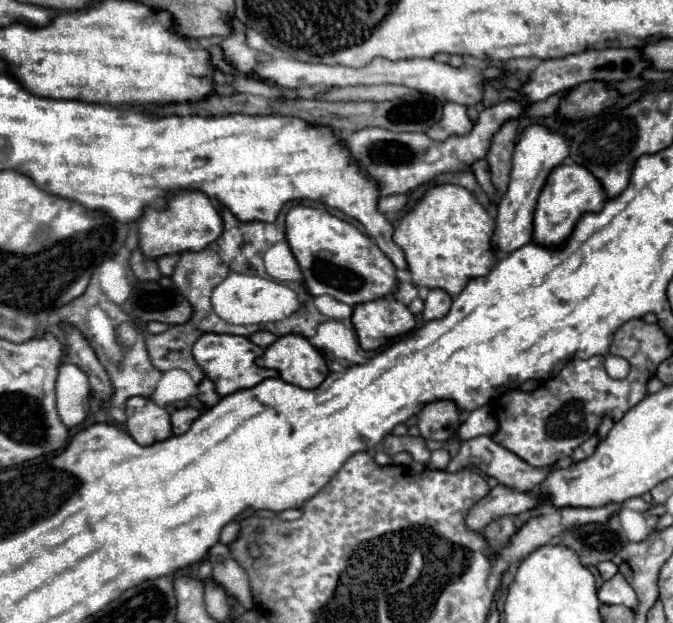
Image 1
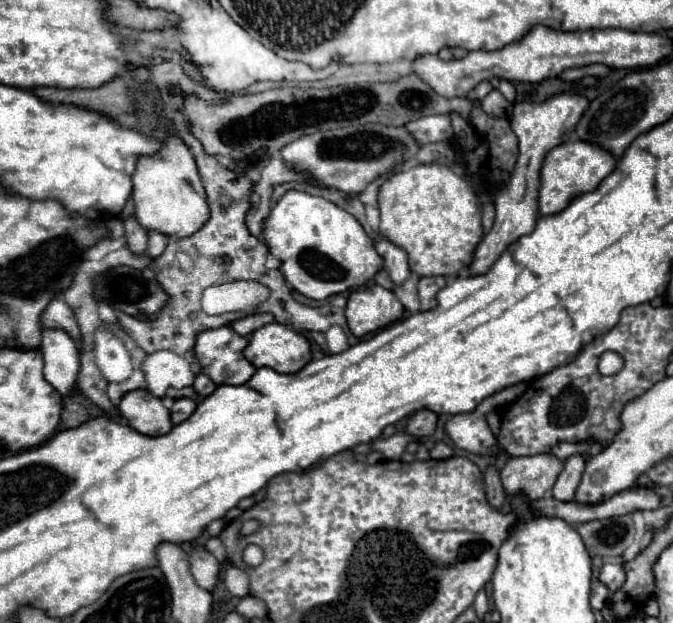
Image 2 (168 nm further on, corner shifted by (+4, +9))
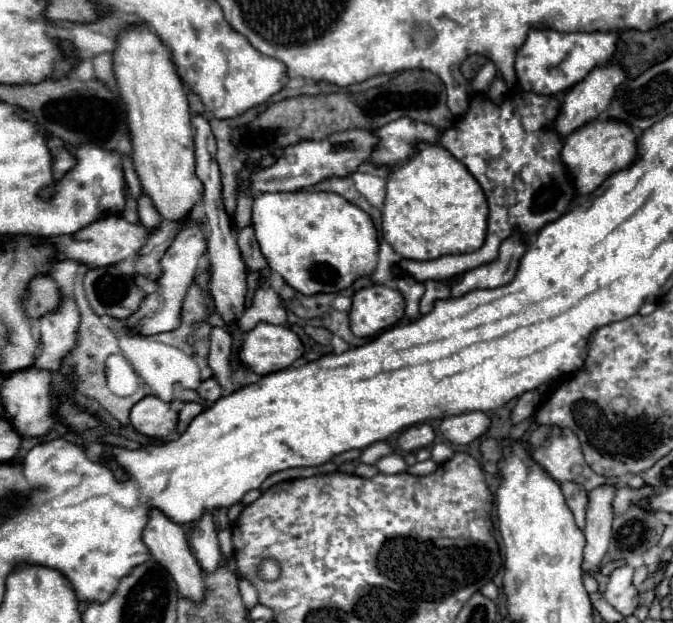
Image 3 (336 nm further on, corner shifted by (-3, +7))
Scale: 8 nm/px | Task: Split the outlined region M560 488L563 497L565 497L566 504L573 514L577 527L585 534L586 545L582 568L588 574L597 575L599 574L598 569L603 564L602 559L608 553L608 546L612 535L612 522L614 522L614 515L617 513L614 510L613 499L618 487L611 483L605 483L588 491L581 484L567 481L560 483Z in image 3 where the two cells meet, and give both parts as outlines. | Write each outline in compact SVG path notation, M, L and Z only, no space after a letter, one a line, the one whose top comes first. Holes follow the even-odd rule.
M575 482L560 483L560 488L565 497L569 510L571 510L578 528L582 530L586 526L586 509L588 503L588 490Z
M605 483L588 491L586 526L582 530L586 538L582 568L588 574L599 574L602 559L608 553L612 522L617 513L613 506L617 489L614 484Z

